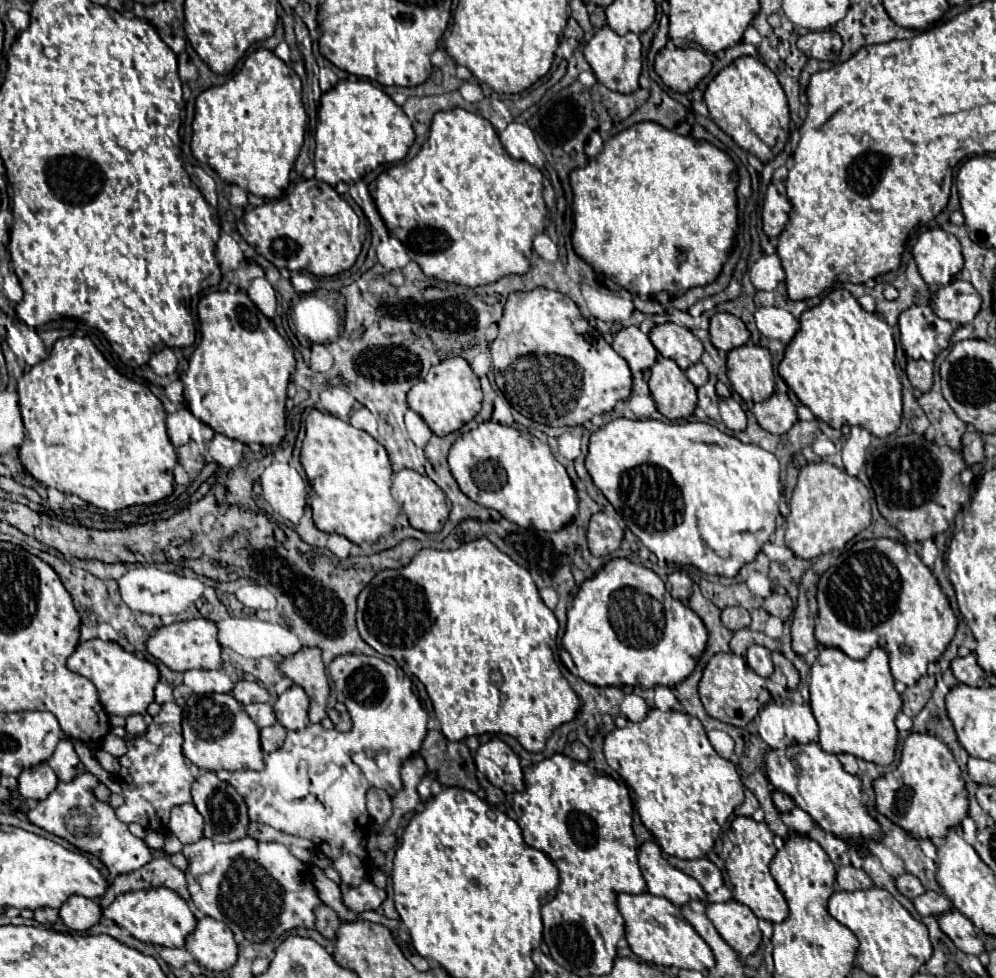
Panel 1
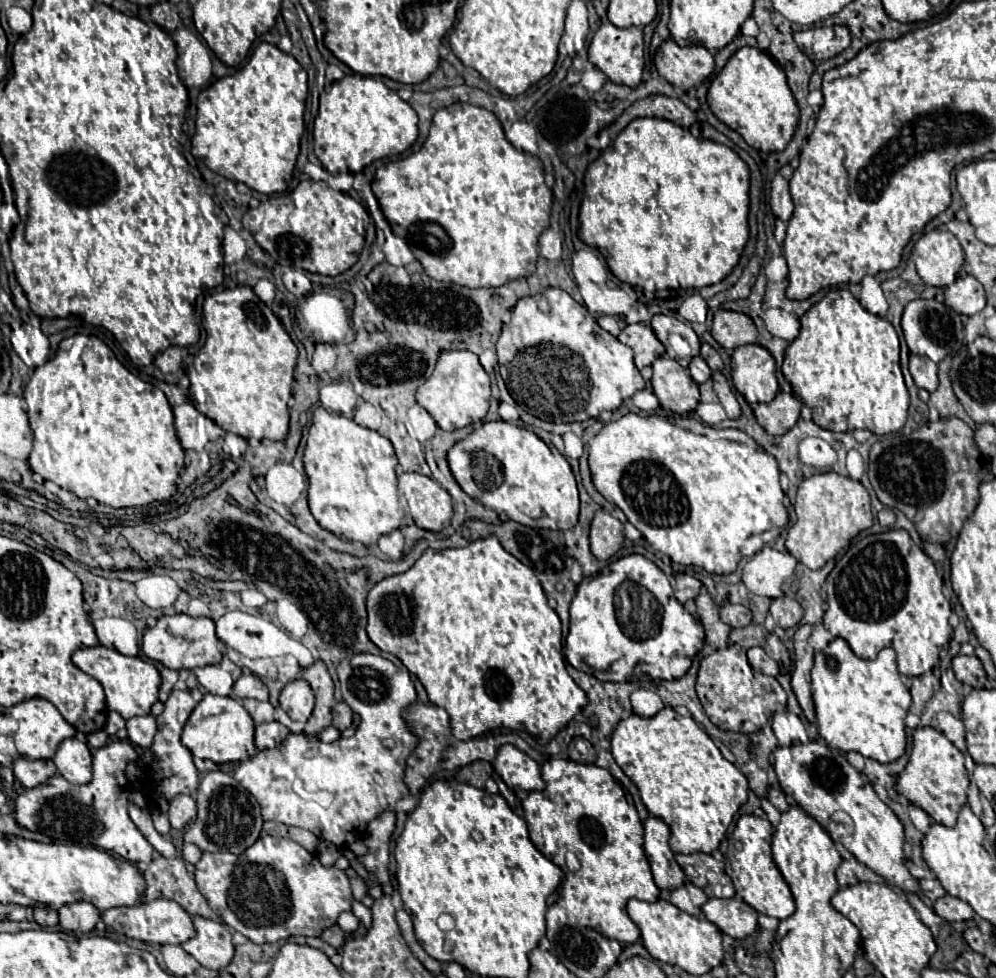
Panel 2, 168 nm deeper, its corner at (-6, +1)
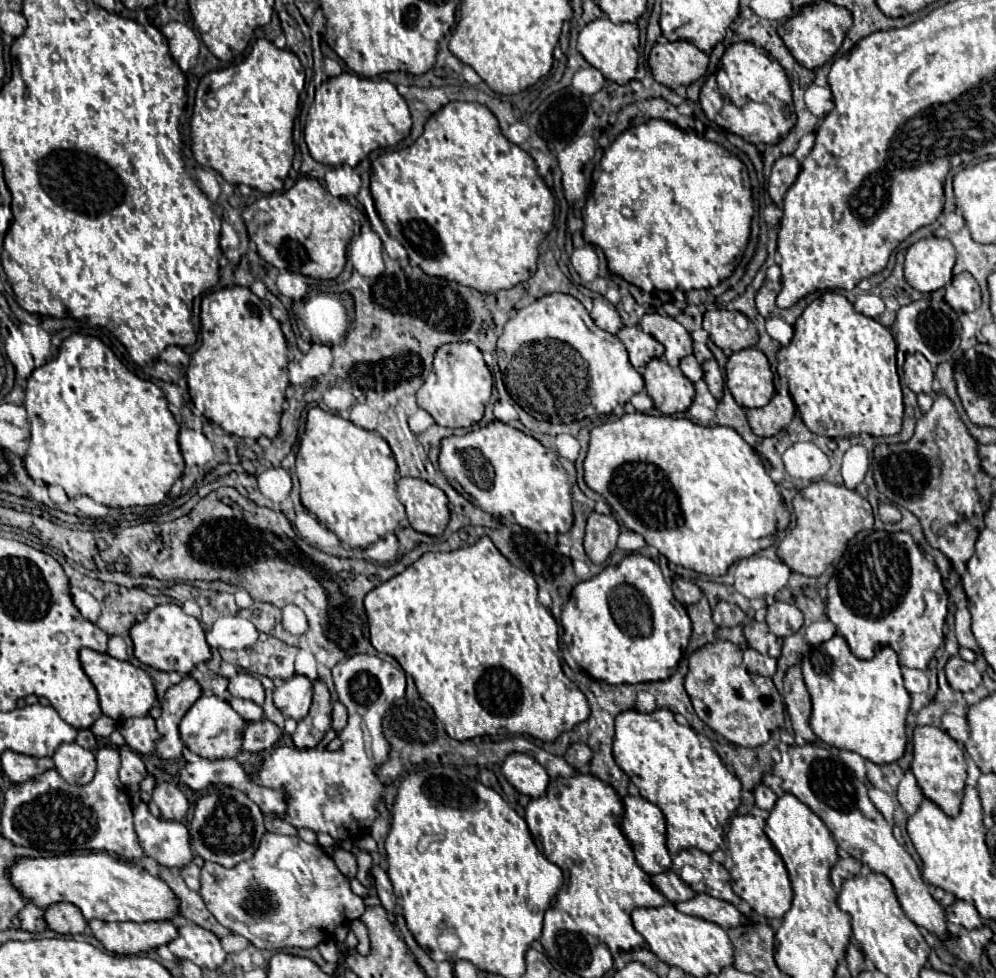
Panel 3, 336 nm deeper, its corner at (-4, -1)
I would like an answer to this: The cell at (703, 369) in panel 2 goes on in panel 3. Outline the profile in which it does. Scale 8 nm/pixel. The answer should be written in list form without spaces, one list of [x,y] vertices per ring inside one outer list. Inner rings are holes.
[[[686,356],[684,360],[680,360],[680,370],[690,382],[698,382],[702,378],[702,366],[694,356]]]

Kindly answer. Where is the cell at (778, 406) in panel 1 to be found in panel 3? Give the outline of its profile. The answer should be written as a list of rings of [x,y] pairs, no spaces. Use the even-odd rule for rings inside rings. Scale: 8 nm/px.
[[[774,394],[764,408],[746,410],[746,416],[756,436],[774,436],[776,432],[780,432],[792,422],[794,412],[796,412],[796,406],[790,396]]]

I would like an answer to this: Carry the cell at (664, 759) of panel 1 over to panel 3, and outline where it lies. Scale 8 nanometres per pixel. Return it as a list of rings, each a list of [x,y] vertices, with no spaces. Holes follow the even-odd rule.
[[[658,708],[656,712],[638,712],[626,710],[616,716],[616,742],[614,758],[618,766],[628,774],[628,778],[640,790],[640,796],[656,804],[666,818],[666,848],[674,856],[686,848],[698,848],[706,854],[712,854],[724,844],[724,826],[734,816],[740,806],[740,780],[726,770],[720,756],[712,748],[700,746],[696,732],[690,726],[682,726],[674,720],[670,710]]]

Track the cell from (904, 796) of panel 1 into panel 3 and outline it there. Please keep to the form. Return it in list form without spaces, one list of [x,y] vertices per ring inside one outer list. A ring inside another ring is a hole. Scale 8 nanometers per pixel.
[[[916,726],[914,728],[914,760],[910,770],[914,772],[918,786],[924,796],[936,802],[948,816],[956,816],[960,812],[964,786],[966,786],[966,758],[964,750],[952,740],[944,730],[936,726]]]

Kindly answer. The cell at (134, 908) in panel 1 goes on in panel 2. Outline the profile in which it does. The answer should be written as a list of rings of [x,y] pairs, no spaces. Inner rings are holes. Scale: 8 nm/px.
[[[168,898],[144,900],[144,902],[138,902],[136,906],[110,908],[106,912],[102,912],[102,920],[106,922],[106,926],[110,930],[126,934],[134,940],[154,942],[154,944],[182,944],[182,942],[194,938],[194,934],[196,934],[190,914],[186,914],[186,910],[182,910],[182,906],[178,906],[178,902],[170,902]]]

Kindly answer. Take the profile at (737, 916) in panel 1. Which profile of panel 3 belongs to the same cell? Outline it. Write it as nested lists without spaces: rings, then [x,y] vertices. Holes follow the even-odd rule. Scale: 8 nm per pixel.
[[[696,894],[694,898],[690,898],[686,902],[678,902],[674,906],[682,914],[704,918],[708,922],[714,922],[714,924],[722,926],[722,928],[738,926],[740,920],[742,920],[742,914],[736,910],[736,906],[732,906],[732,904],[724,902],[724,900],[712,898],[708,894]]]

